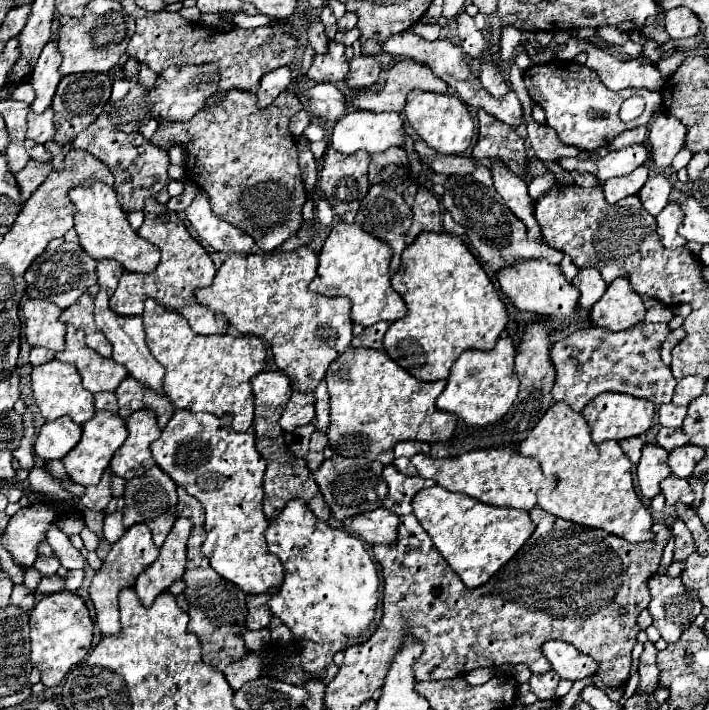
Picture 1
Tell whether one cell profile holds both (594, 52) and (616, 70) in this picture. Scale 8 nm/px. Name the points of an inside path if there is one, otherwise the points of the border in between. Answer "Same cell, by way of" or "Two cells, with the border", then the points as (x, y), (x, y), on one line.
Same cell, by way of (604, 60)

